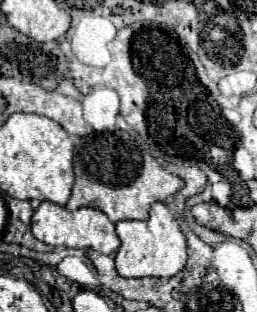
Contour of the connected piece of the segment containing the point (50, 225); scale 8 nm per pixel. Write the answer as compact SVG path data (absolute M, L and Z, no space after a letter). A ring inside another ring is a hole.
M43 201L41 207L33 213L31 231L39 241L43 241L51 247L93 249L93 251L99 251L103 255L115 255L119 245L121 245L117 231L115 231L115 225L109 221L109 217L103 211L93 209L93 207L81 207L77 211L67 211L65 207Z

